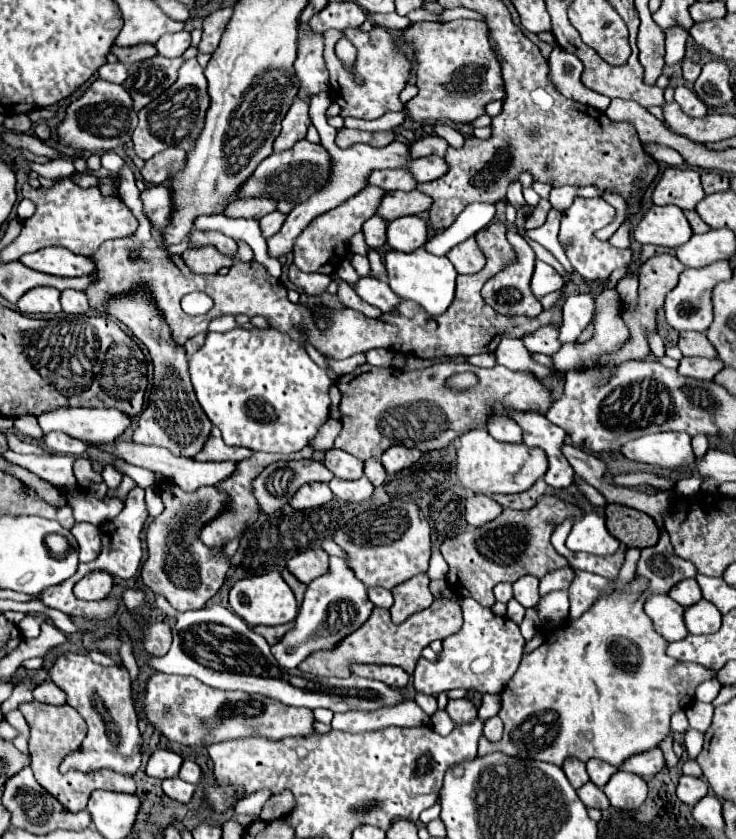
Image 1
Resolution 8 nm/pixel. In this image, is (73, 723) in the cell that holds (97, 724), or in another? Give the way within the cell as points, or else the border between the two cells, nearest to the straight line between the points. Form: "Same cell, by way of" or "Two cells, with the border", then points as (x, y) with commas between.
Two cells, with the border (66, 704), (71, 705), (78, 713), (81, 713), (88, 724), (87, 735), (85, 740), (83, 740), (83, 744), (71, 755)

